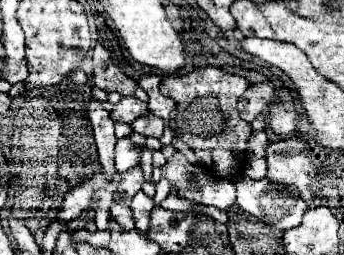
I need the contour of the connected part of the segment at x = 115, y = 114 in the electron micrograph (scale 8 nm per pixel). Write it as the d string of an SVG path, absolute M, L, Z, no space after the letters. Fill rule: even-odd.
M122 97L122 101L118 105L114 105L114 109L110 111L110 117L114 121L122 121L122 123L132 123L136 117L146 115L148 113L148 105L136 97Z

